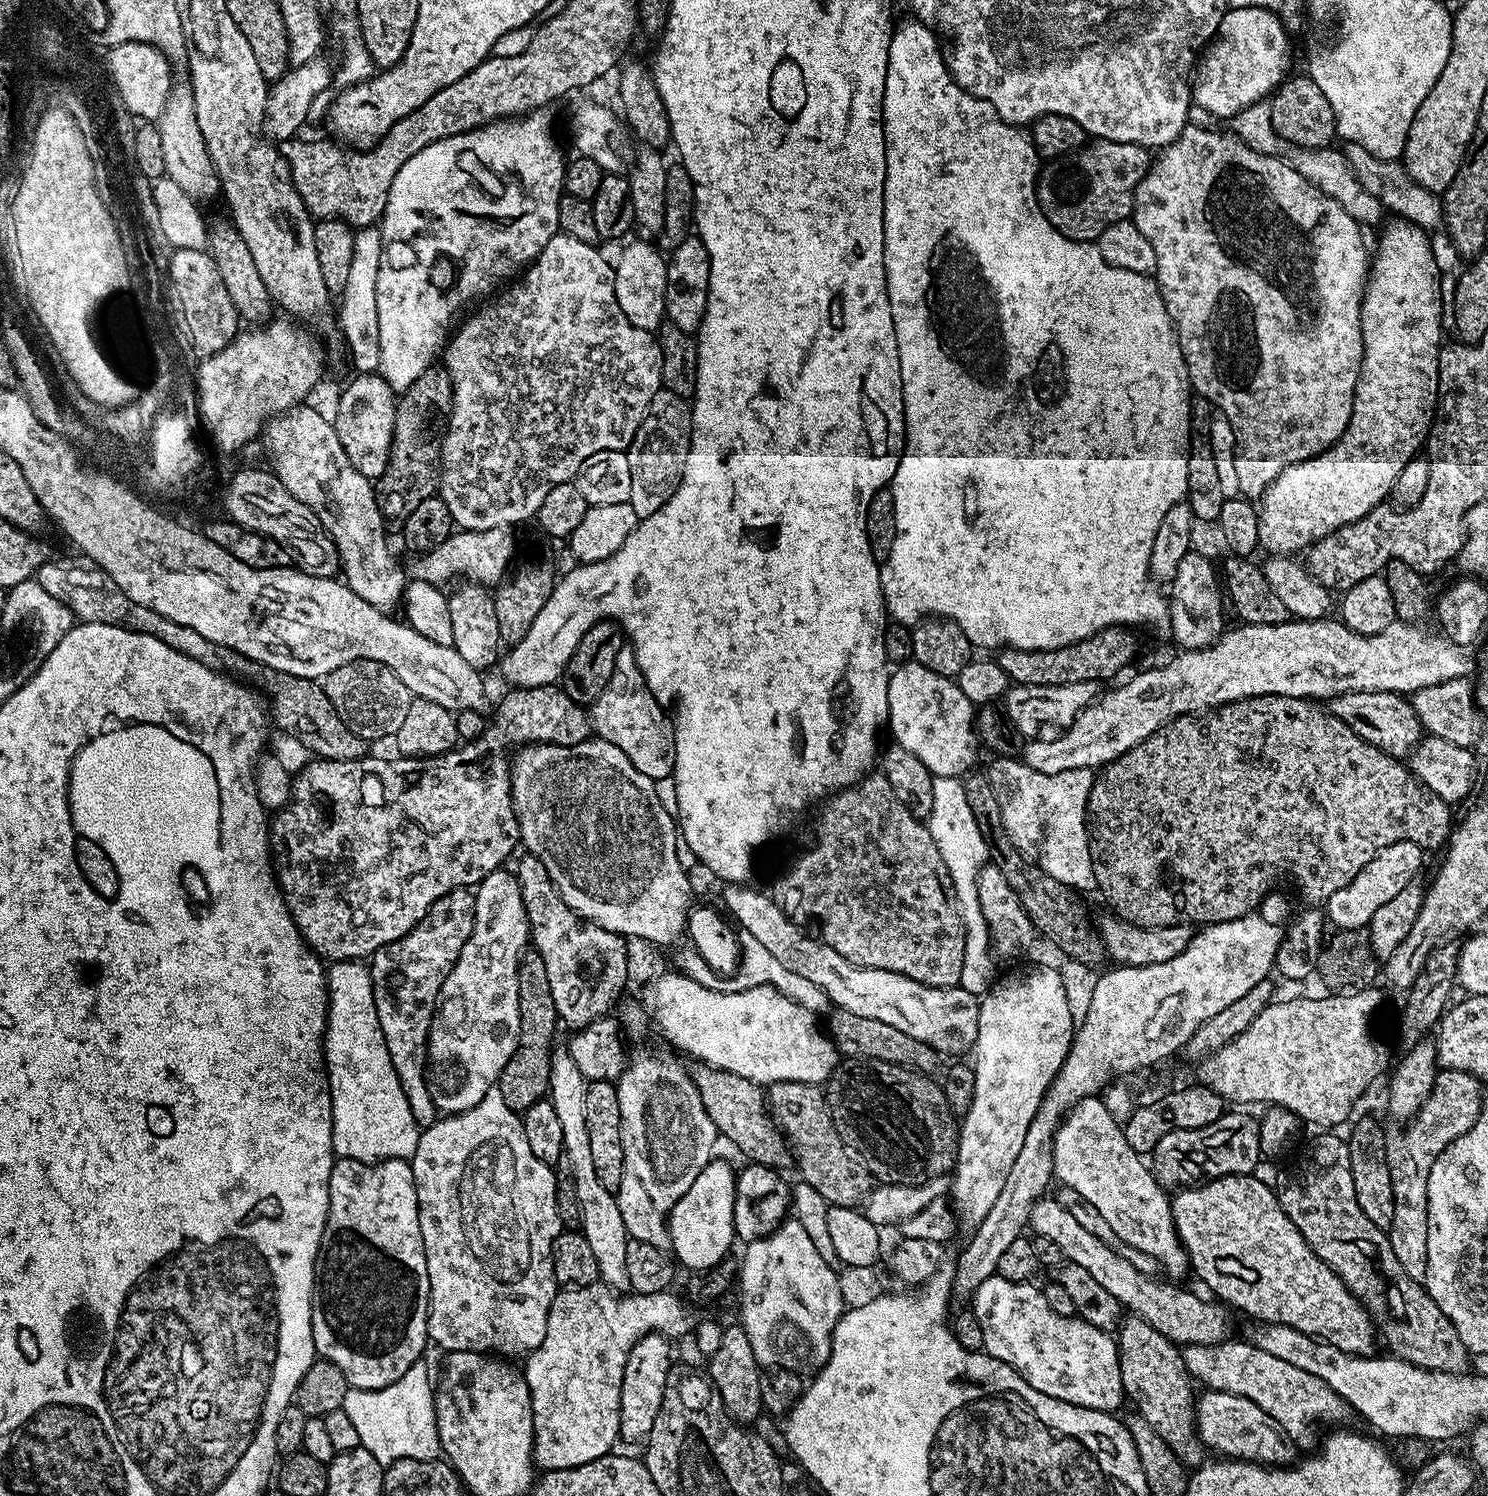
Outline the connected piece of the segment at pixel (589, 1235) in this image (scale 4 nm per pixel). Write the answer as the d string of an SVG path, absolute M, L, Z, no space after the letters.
M560 1046L553 1051L550 1066L548 1096L558 1114L558 1123L562 1126L564 1155L570 1158L574 1170L574 1186L580 1203L580 1226L586 1242L590 1242L594 1259L598 1261L600 1280L609 1288L624 1294L629 1291L626 1278L626 1246L630 1239L626 1226L622 1222L622 1210L618 1210L615 1195L602 1182L598 1182L598 1173L594 1171L594 1157L590 1155L590 1133L586 1130L586 1090L589 1082L582 1071L574 1064L567 1047Z

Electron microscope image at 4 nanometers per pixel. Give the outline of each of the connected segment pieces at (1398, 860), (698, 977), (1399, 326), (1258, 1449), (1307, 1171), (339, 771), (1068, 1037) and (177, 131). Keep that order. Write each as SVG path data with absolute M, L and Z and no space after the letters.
M1400 841L1392 846L1386 846L1361 872L1350 882L1342 887L1326 905L1327 915L1333 929L1364 928L1374 918L1374 910L1379 910L1390 898L1396 897L1407 884L1417 879L1416 871L1420 868L1420 855L1422 849L1414 842Z
M741 931L739 933L740 943L740 959L738 959L738 967L732 975L721 976L714 972L708 963L693 948L680 951L676 956L675 969L691 978L692 981L698 982L699 985L706 986L707 989L718 990L719 992L741 992L746 989L754 989L760 985L770 984L772 987L784 996L790 998L794 1002L798 1002L804 1009L813 1014L827 1013L832 1006L827 994L820 990L818 986L811 981L785 969L752 934Z
M1392 218L1392 221L1390 220L1379 229L1379 231L1381 230L1380 241L1376 244L1376 252L1374 248L1374 255L1371 257L1368 270L1368 283L1364 286L1364 301L1360 311L1364 357L1360 367L1360 377L1356 383L1356 397L1352 403L1352 417L1346 426L1346 430L1336 439L1336 443L1329 446L1326 452L1320 452L1317 456L1311 456L1308 460L1286 466L1286 470L1282 470L1282 474L1278 474L1278 478L1274 478L1274 482L1270 482L1270 486L1260 497L1258 501L1258 511L1260 513L1258 534L1260 535L1260 548L1263 551L1266 550L1265 553L1300 554L1326 534L1330 534L1350 522L1358 522L1358 518L1370 514L1370 510L1374 510L1379 504L1385 503L1391 497L1392 487L1402 470L1402 466L1406 466L1406 462L1410 462L1410 458L1414 458L1425 447L1428 433L1434 423L1436 405L1440 395L1440 349L1442 347L1440 327L1444 324L1444 316L1446 320L1446 300L1444 304L1444 292L1440 289L1440 264L1436 261L1435 254L1432 253L1432 244L1428 241L1429 233L1425 229L1419 228L1417 224L1413 224L1410 220L1401 218Z
M1208 1390L1205 1393L1194 1404L1194 1427L1200 1443L1207 1449L1214 1448L1224 1458L1251 1460L1253 1464L1269 1466L1288 1466L1297 1459L1297 1445L1262 1406L1254 1406L1250 1398L1233 1392Z
M1320 1134L1316 1141L1296 1160L1296 1165L1289 1172L1281 1175L1275 1186L1275 1194L1280 1208L1298 1226L1302 1238L1322 1258L1322 1262L1330 1265L1342 1278L1342 1282L1352 1292L1352 1295L1364 1305L1372 1323L1378 1329L1379 1339L1389 1353L1398 1360L1405 1360L1415 1368L1429 1368L1432 1372L1450 1372L1460 1374L1470 1361L1470 1353L1460 1340L1458 1330L1442 1314L1438 1302L1430 1298L1427 1288L1421 1281L1410 1278L1406 1270L1394 1258L1394 1250L1388 1241L1387 1231L1374 1226L1366 1218L1362 1209L1355 1201L1354 1180L1351 1177L1350 1160L1347 1158L1348 1141L1343 1135Z
M547 684L546 686L534 686L533 688L512 688L504 696L504 701L500 704L500 709L496 712L496 724L489 723L485 727L484 732L477 740L471 741L467 745L468 756L472 760L456 760L457 753L455 751L445 752L443 756L421 756L419 758L395 758L396 760L379 760L378 757L372 754L365 755L363 760L321 760L319 758L309 759L309 762L303 770L292 781L292 799L279 809L278 814L273 815L270 820L270 831L268 834L268 847L272 857L273 865L278 869L278 883L280 891L284 893L284 901L288 907L288 912L292 915L292 921L298 926L298 930L302 934L302 938L306 941L309 948L316 953L317 956L328 962L339 962L341 960L358 960L363 961L365 958L371 957L372 953L376 952L382 946L386 946L390 942L394 942L398 938L402 938L410 931L416 923L420 921L427 913L428 907L433 904L439 896L446 895L450 890L455 888L468 888L469 886L479 885L480 881L486 879L490 873L497 871L501 867L500 864L512 851L515 850L516 844L521 843L520 827L518 826L518 818L516 811L512 805L512 777L510 775L510 760L508 747L511 744L515 746L523 746L525 744L577 744L583 740L589 739L590 736L590 716L581 705L574 703L572 699L564 692L563 687L556 684Z
M1040 964L1025 967L1021 972L1012 972L1000 981L997 979L980 1000L978 1034L974 1045L973 1096L958 1124L956 1162L950 1176L950 1196L955 1211L960 1211L972 1226L980 1224L982 1218L990 1214L990 1206L998 1202L998 1194L1002 1194L1002 1186L1006 1186L1006 1177L1010 1175L1010 1166L1014 1166L1014 1158L1018 1158L1022 1142L1026 1142L1026 1130L1030 1122L1034 1122L1034 1114L1038 1114L1040 1103L1052 1085L1052 1079L1064 1065L1072 1045L1074 1005L1066 1002L1058 968Z
M173 83L164 113L160 115L158 127L162 136L167 179L178 182L178 186L182 186L182 190L186 190L186 194L190 194L197 202L205 202L204 200L210 199L212 195L217 195L220 192L220 180L216 176L210 154L206 150L202 130L198 128L191 83Z

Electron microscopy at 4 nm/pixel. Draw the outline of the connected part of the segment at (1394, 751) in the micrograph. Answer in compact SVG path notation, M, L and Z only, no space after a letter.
M1347 692L1327 701L1326 712L1341 719L1366 742L1373 744L1386 755L1404 758L1422 739L1420 719L1412 709L1411 699L1399 692Z

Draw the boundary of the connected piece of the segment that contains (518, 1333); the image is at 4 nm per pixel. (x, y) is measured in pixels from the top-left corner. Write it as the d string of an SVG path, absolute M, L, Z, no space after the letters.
M493 1086L490 1090L486 1090L486 1094L482 1094L482 1102L478 1102L478 1106L474 1106L465 1112L457 1112L455 1114L445 1115L443 1118L437 1119L435 1124L423 1129L418 1138L418 1150L414 1150L411 1158L412 1173L414 1174L414 1186L418 1194L418 1222L422 1226L422 1242L426 1250L426 1270L430 1274L430 1298L428 1299L428 1338L433 1345L444 1348L445 1353L449 1352L482 1352L485 1354L499 1354L504 1358L516 1358L512 1356L527 1357L528 1353L533 1352L538 1346L542 1346L542 1338L546 1338L546 1318L550 1314L550 1306L554 1302L558 1291L558 1285L554 1278L554 1266L552 1265L552 1247L554 1242L561 1234L562 1225L558 1218L558 1206L556 1205L556 1174L553 1165L542 1162L538 1158L534 1158L534 1150L530 1150L530 1142L526 1142L526 1130L524 1129L524 1121L514 1110L510 1110L510 1106L506 1106L506 1101L502 1099L502 1090L499 1086Z

